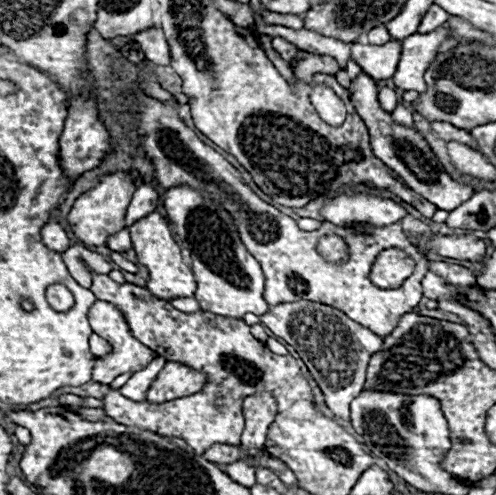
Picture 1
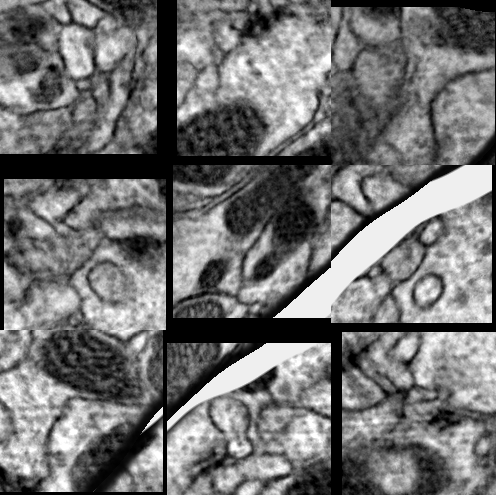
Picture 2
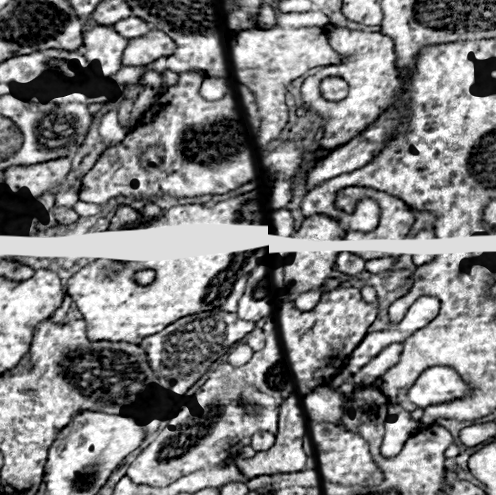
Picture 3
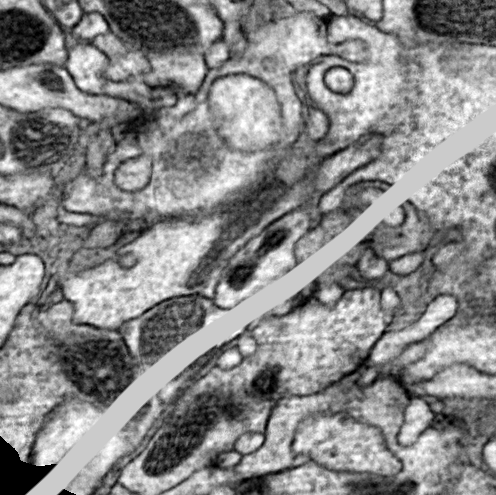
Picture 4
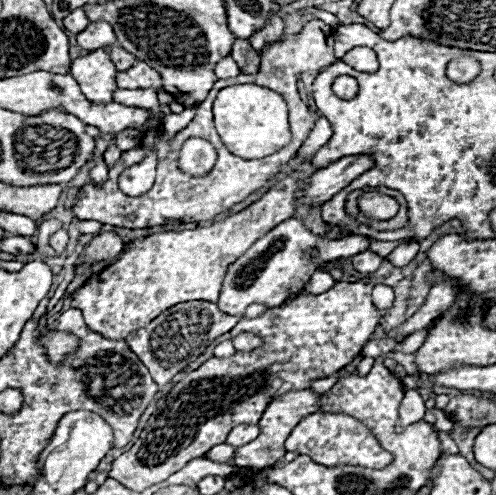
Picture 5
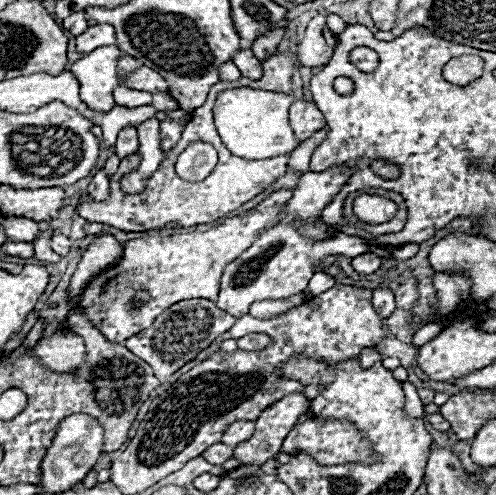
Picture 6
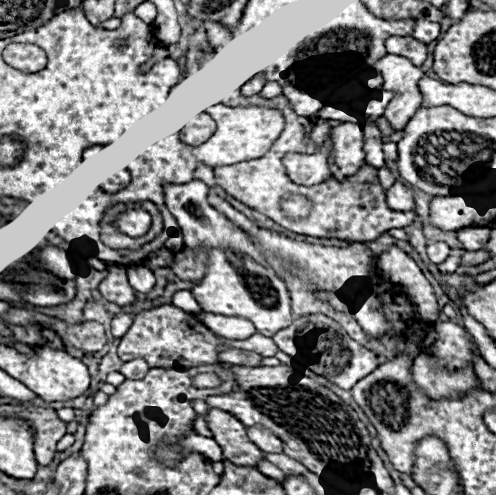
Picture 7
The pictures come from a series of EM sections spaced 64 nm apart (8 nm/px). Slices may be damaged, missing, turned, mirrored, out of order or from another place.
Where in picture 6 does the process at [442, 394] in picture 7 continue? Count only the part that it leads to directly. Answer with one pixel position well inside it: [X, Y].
[66, 352]

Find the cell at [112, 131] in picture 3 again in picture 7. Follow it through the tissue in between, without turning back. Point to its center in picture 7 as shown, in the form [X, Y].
[398, 200]

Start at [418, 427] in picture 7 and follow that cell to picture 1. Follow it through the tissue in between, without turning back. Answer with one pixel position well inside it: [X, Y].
[414, 360]

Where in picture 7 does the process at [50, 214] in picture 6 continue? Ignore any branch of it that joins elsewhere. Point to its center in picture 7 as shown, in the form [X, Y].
[451, 214]

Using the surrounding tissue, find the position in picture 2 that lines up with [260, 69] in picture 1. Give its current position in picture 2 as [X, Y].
[245, 56]

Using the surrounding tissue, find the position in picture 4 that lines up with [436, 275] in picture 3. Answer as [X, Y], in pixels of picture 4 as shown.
[454, 274]

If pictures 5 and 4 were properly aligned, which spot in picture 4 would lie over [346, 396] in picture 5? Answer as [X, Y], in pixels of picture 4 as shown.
[352, 403]

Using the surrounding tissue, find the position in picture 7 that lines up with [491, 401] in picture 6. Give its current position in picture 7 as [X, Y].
[15, 418]

